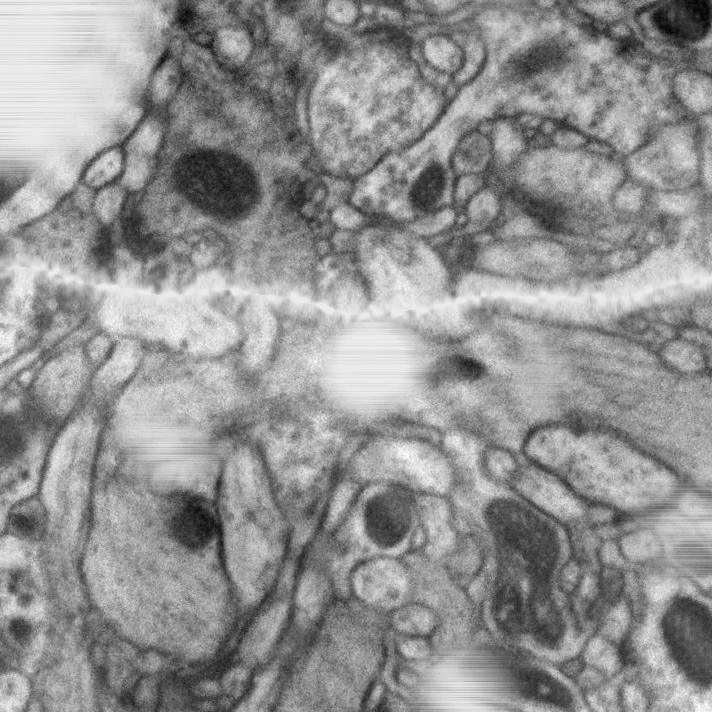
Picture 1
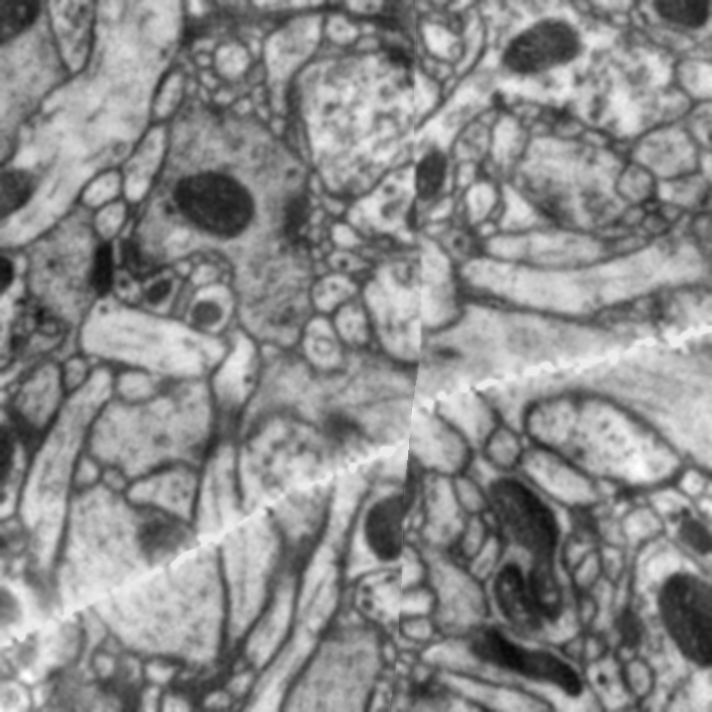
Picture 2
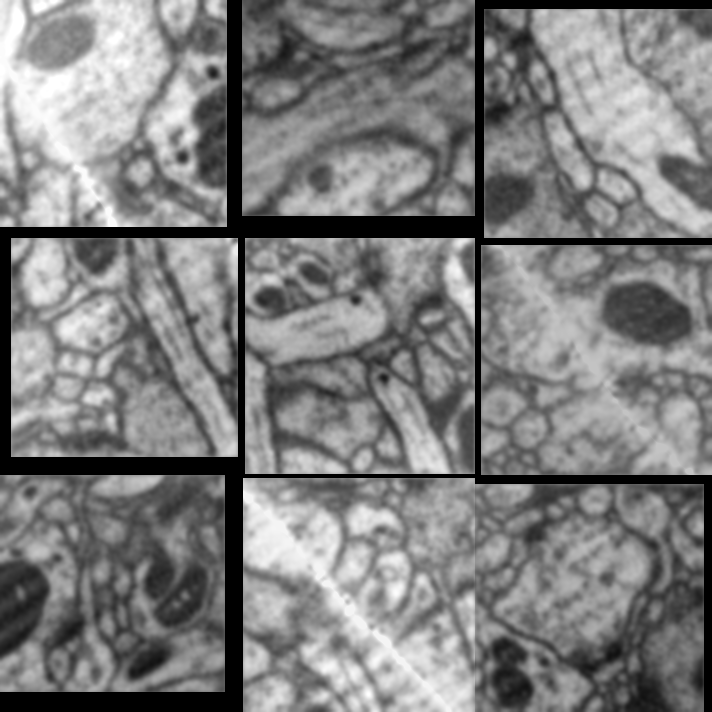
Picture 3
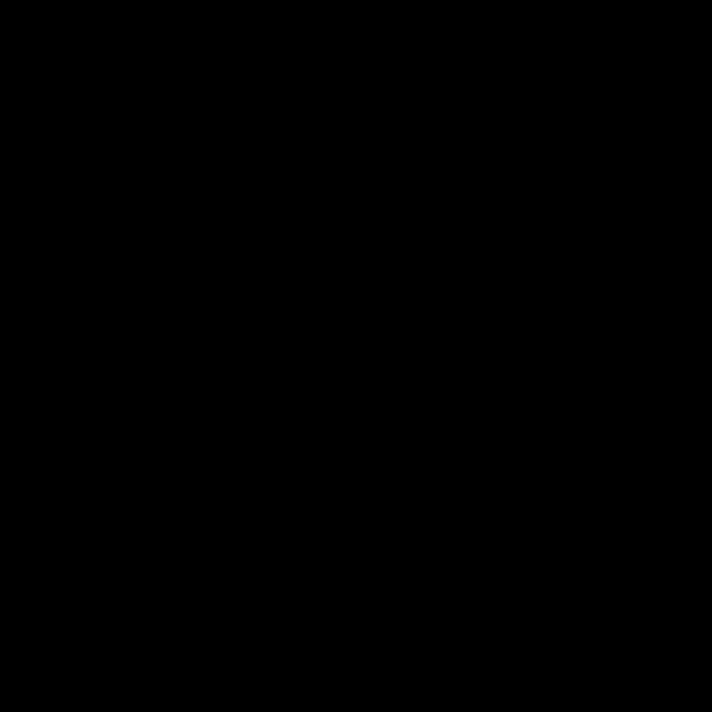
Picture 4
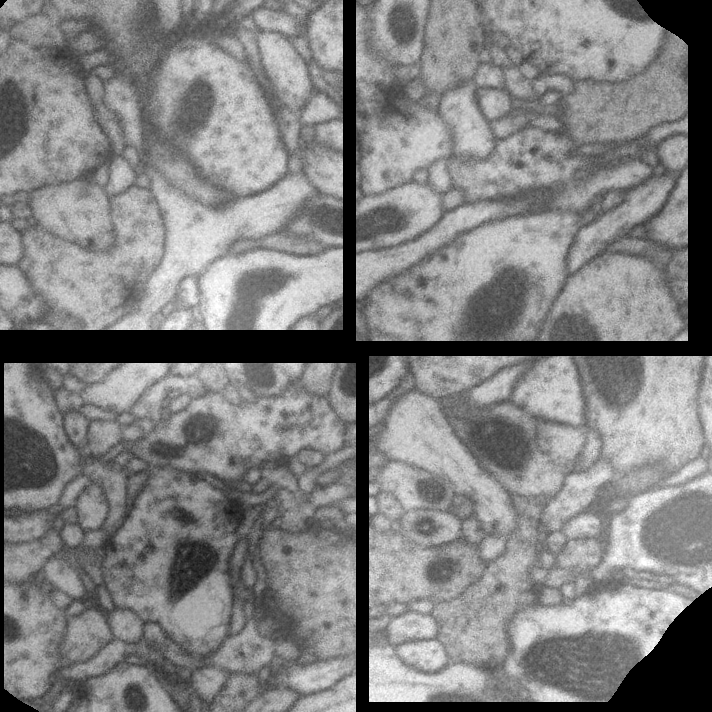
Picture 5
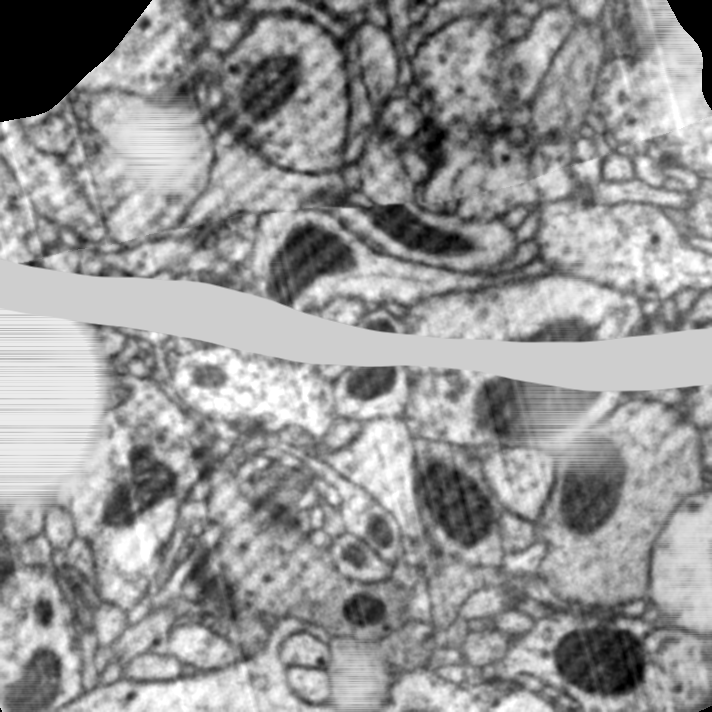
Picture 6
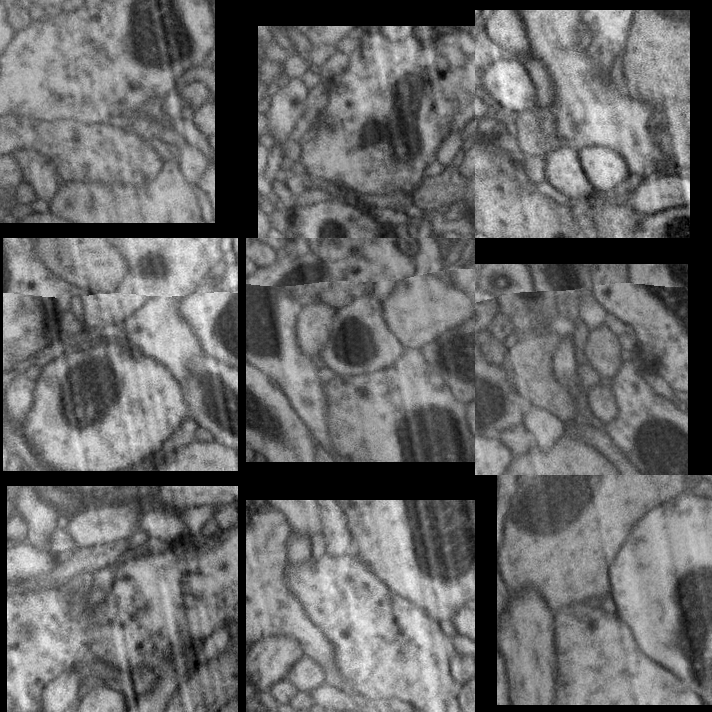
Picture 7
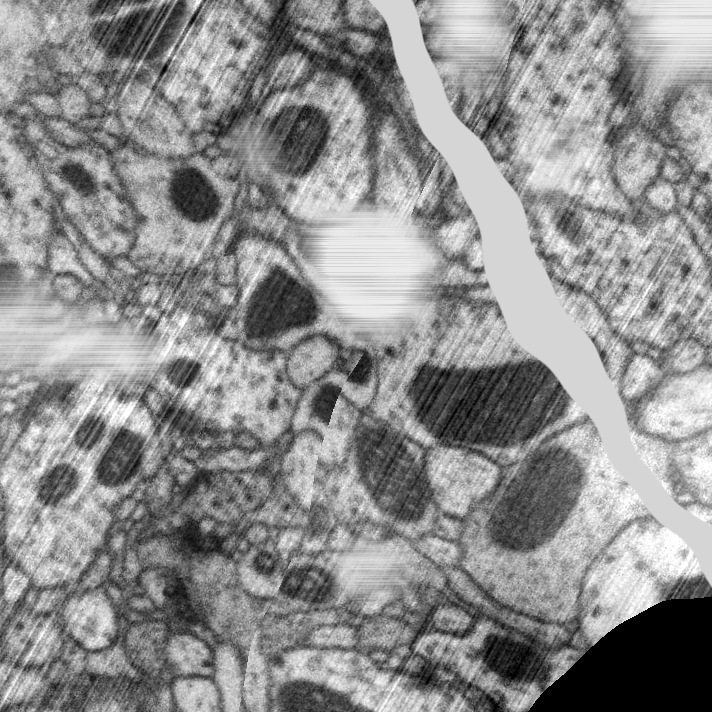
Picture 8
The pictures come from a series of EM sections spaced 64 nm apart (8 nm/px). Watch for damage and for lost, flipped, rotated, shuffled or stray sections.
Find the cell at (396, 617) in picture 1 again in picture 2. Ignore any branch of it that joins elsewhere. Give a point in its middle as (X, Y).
(418, 602)

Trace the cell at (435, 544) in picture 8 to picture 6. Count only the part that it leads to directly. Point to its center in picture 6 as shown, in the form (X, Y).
(526, 562)

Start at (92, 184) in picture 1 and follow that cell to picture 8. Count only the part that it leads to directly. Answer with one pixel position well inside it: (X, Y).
(197, 698)

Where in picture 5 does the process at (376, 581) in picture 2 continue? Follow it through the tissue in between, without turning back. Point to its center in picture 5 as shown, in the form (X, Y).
(473, 137)

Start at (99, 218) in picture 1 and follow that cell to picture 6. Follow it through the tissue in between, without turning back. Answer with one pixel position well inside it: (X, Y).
(304, 650)

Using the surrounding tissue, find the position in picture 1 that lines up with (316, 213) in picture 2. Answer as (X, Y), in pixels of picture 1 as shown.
(317, 192)

